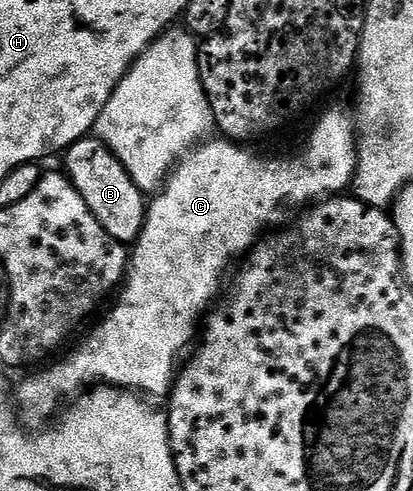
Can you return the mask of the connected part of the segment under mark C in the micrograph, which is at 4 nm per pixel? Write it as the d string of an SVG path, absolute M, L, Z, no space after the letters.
M338 108L319 118L318 125L310 132L306 149L299 156L257 156L249 152L249 147L235 141L214 139L197 145L171 171L160 191L149 201L142 232L128 252L126 279L120 288L122 297L118 305L91 330L90 337L71 356L28 377L19 386L18 400L32 415L48 416L56 412L69 399L66 388L78 394L91 386L106 385L137 390L146 398L169 397L179 367L178 352L195 343L200 321L219 299L218 291L230 268L230 259L241 261L263 233L275 227L273 224L281 218L285 204L301 209L345 193L351 187L358 165L355 121L351 113L349 116Z

